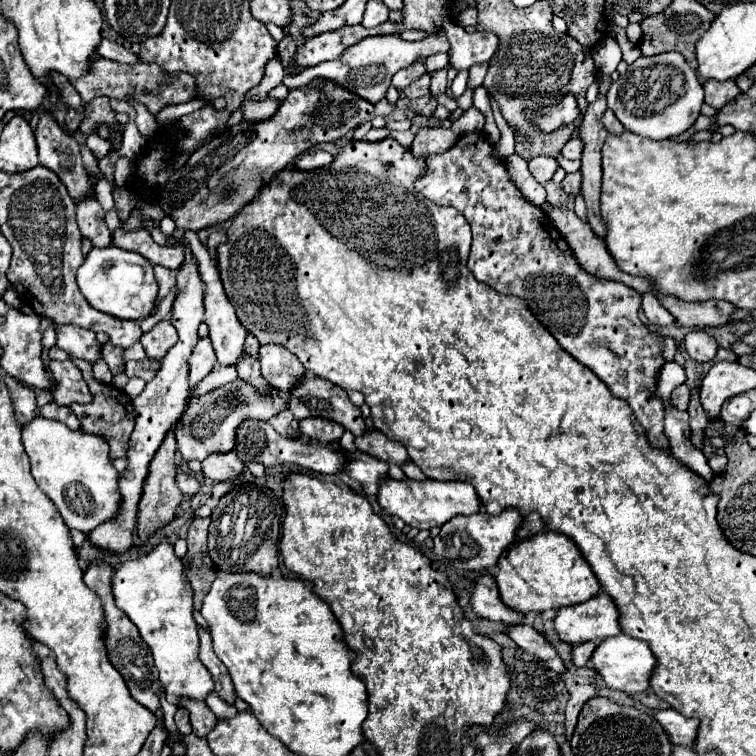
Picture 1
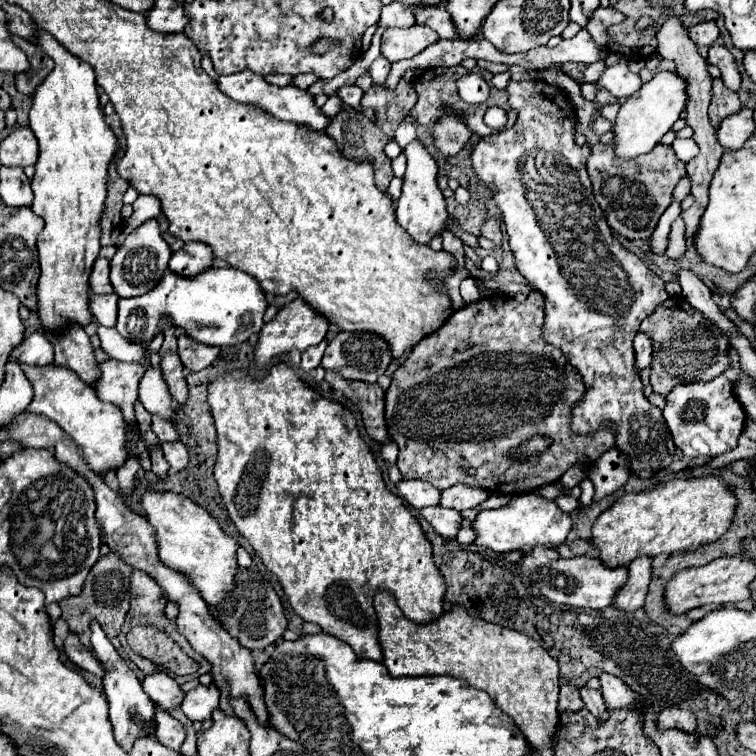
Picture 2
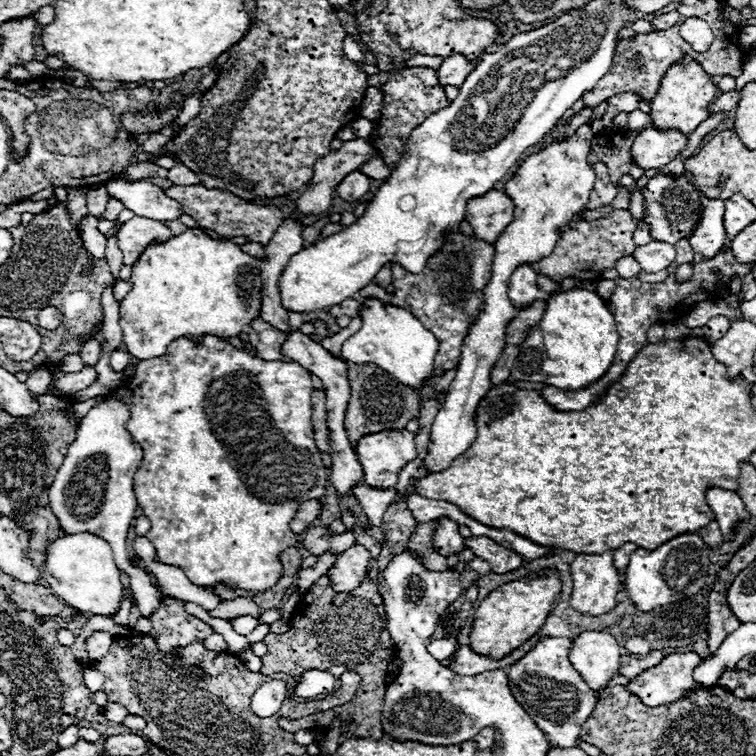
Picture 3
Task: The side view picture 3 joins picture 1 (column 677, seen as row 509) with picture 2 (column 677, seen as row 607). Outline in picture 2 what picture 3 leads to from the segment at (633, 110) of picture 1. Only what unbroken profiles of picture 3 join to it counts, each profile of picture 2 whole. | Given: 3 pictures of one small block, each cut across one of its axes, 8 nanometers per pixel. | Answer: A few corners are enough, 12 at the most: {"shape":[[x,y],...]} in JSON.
{"shape":[[674,140],[672,150],[676,158],[688,162],[698,154],[696,142]]}

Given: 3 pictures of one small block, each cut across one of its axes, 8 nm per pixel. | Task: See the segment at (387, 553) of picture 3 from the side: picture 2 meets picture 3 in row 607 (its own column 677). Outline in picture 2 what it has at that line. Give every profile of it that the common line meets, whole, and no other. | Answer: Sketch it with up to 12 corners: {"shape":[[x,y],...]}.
{"shape":[[682,296],[640,330],[652,336],[650,384],[712,380],[728,340]]}

